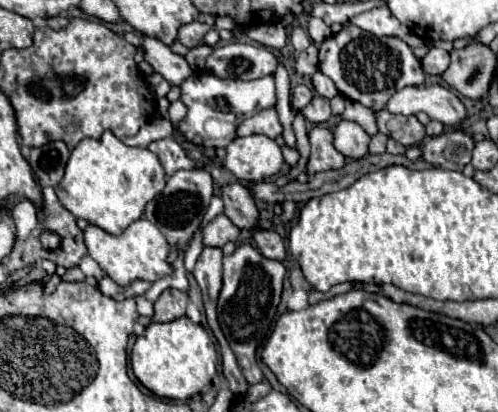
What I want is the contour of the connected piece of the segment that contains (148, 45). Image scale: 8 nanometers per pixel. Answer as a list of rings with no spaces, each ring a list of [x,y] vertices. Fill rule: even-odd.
[[[144,37],[140,47],[144,51],[144,61],[148,61],[152,69],[160,73],[168,83],[180,85],[186,77],[192,75],[192,69],[186,59],[178,53],[172,53],[170,47],[156,37]]]

